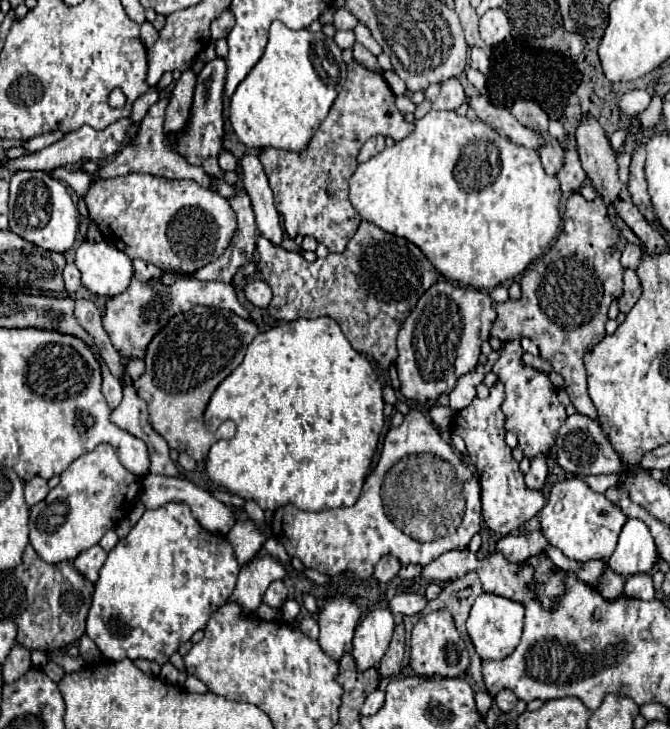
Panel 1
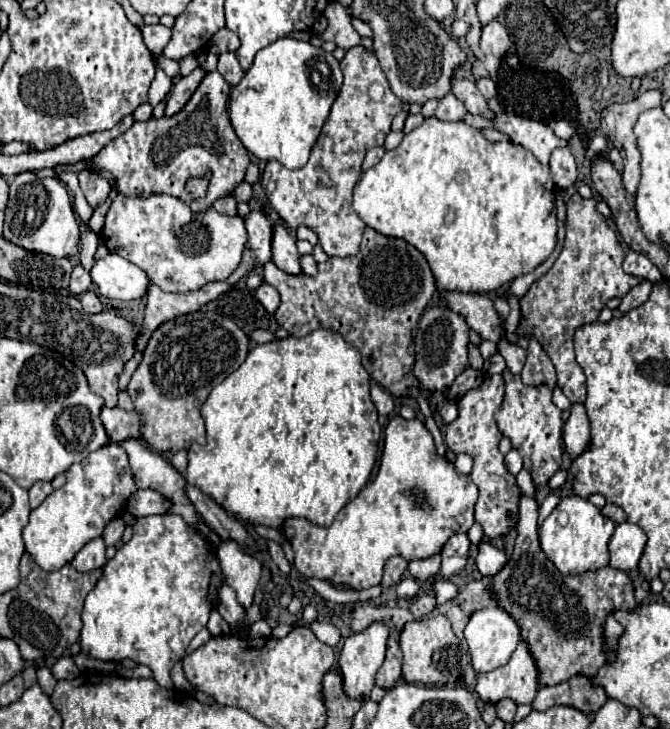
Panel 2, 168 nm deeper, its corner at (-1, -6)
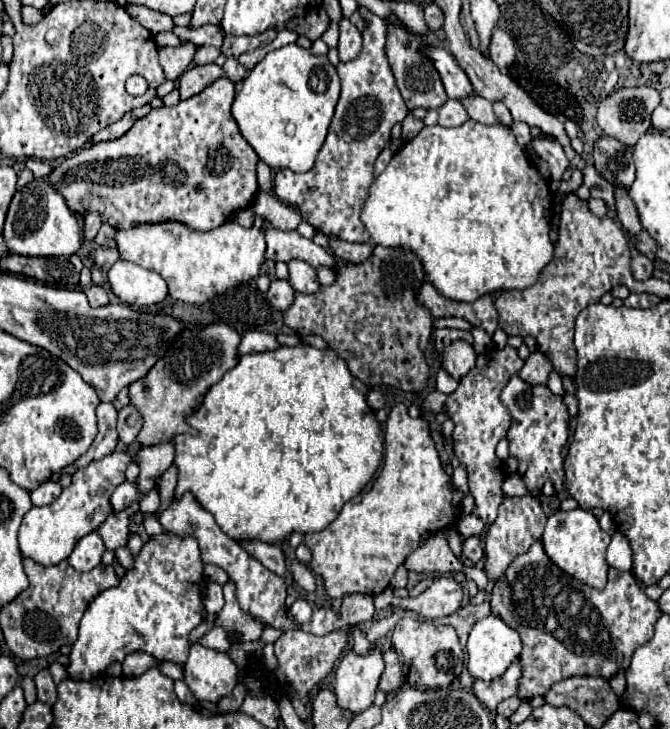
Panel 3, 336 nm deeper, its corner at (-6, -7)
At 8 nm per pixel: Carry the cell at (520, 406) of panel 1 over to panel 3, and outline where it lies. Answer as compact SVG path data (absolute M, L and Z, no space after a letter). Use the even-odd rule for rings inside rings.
M517 374L509 380L509 384L501 392L501 402L509 408L511 412L511 428L507 430L507 440L509 440L509 452L519 460L519 474L525 480L529 490L541 490L547 480L555 484L555 488L563 486L565 478L565 468L563 468L563 446L567 444L569 438L569 412L561 396L555 396L547 386L531 386L523 382Z

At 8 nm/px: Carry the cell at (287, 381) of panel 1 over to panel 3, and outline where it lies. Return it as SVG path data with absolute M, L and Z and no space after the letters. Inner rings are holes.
M299 344L293 348L281 346L281 348L269 350L269 352L241 356L239 364L233 370L229 370L215 386L209 388L201 406L189 418L189 424L191 424L191 428L197 430L197 436L185 433L179 434L175 438L175 450L177 450L175 466L179 468L175 496L181 496L185 490L193 492L197 502L207 512L211 512L215 516L221 530L227 536L231 536L233 540L263 540L263 542L275 544L275 542L285 540L291 532L307 534L307 532L319 532L319 530L327 528L337 518L343 504L347 500L351 500L353 496L357 496L365 488L365 484L373 478L373 474L379 468L381 458L383 458L384 432L381 424L375 418L375 410L367 404L367 394L369 394L367 384L363 384L361 380L355 380L355 376L351 376L351 372L349 372L345 360L331 348L317 350L313 346Z

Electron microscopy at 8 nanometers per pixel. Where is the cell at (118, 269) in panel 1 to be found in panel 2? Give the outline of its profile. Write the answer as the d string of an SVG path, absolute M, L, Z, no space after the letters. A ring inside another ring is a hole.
M108 253L104 259L98 259L90 275L100 295L120 301L142 299L150 283L148 275L140 267L116 253Z

